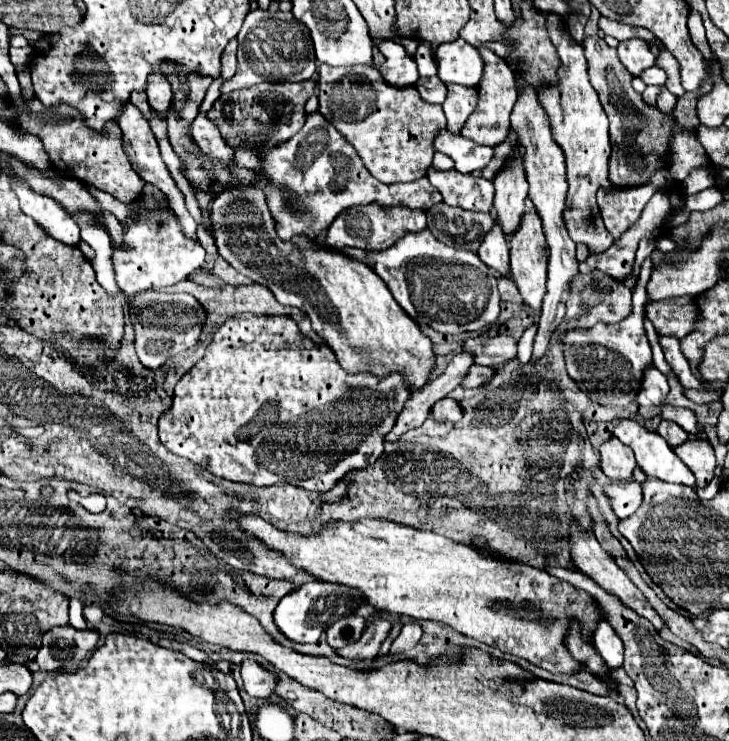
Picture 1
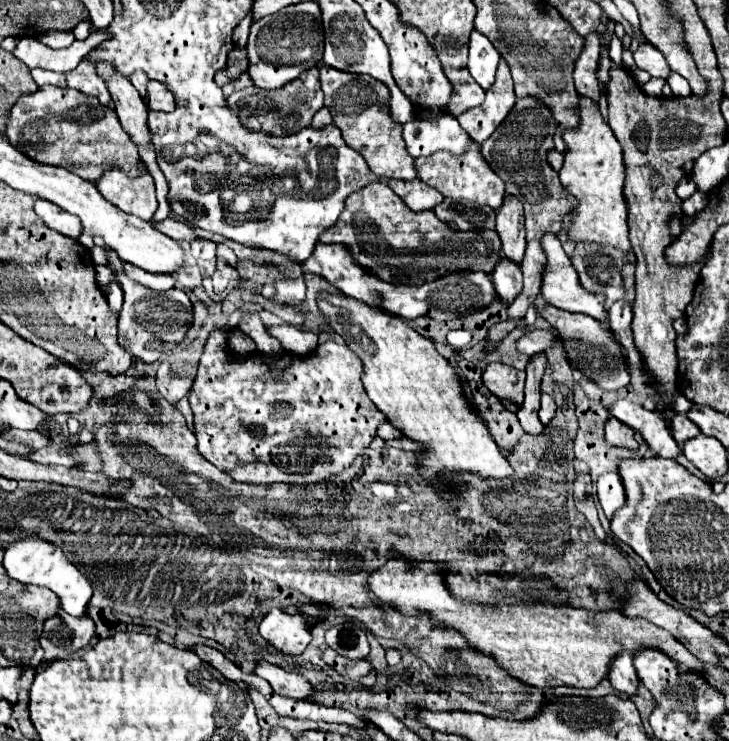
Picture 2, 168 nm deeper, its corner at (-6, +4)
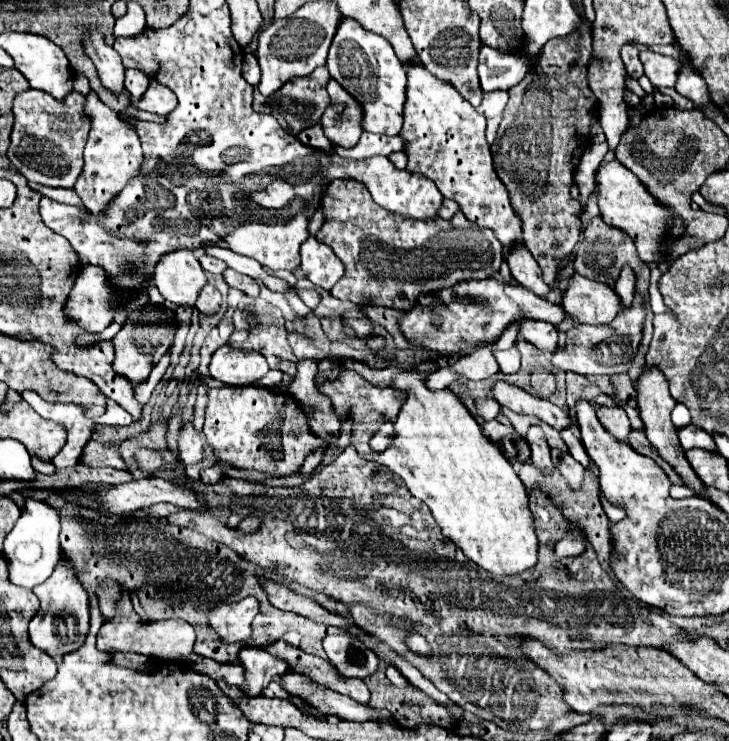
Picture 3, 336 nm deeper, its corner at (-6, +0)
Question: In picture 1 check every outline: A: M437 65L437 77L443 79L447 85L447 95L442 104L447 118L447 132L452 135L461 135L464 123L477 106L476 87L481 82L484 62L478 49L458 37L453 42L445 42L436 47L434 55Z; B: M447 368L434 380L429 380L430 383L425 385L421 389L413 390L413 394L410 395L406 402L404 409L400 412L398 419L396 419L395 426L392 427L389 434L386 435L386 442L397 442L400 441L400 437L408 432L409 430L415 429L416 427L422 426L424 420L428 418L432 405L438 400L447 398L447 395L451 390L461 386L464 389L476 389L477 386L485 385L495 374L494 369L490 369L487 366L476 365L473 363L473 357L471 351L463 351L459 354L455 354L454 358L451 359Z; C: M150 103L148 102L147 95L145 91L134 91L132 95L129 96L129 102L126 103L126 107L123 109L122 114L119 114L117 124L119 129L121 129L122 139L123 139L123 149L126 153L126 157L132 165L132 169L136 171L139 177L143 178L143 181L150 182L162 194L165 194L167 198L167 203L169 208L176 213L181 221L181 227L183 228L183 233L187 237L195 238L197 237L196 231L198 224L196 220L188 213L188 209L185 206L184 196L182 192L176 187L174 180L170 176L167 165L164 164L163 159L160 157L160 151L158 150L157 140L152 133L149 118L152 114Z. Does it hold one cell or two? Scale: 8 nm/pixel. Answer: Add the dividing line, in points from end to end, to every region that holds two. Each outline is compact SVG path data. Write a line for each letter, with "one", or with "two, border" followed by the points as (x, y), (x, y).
A: two, border (446, 84), (448, 82), (457, 82), (475, 87)
B: two, border (473, 363), (458, 382), (459, 384)
C: two, border (129, 102), (139, 111), (148, 119)

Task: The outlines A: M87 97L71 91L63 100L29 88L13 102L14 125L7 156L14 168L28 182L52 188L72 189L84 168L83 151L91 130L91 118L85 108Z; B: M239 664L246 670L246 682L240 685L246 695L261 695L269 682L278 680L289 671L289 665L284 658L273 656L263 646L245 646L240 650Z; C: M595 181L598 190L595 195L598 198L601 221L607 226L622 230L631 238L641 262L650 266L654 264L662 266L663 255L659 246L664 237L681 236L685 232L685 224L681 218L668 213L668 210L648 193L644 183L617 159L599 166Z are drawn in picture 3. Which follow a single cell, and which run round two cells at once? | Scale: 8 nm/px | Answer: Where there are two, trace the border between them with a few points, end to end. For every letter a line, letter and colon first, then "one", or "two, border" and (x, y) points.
A: one
B: one
C: one

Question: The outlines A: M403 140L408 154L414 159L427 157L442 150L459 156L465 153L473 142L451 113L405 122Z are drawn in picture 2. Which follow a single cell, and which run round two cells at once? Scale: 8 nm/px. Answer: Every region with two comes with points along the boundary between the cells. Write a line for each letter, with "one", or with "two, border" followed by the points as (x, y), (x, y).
A: one

